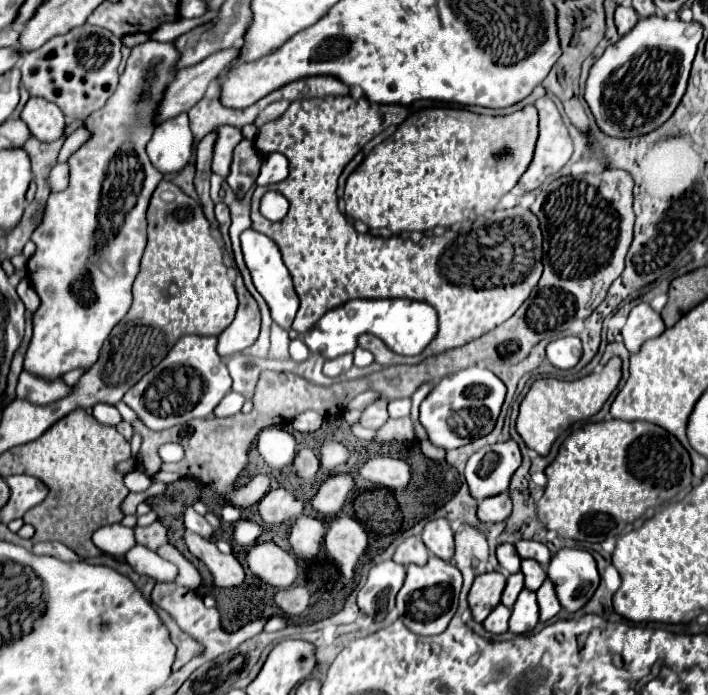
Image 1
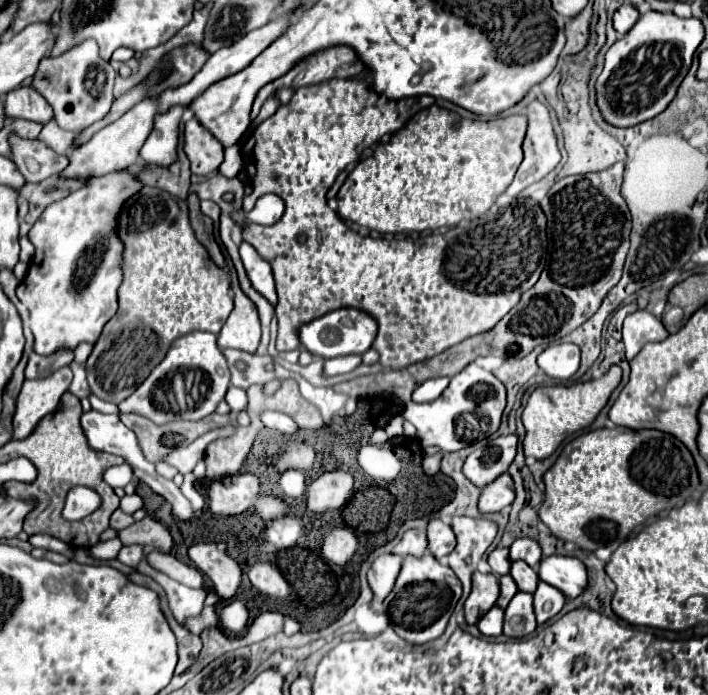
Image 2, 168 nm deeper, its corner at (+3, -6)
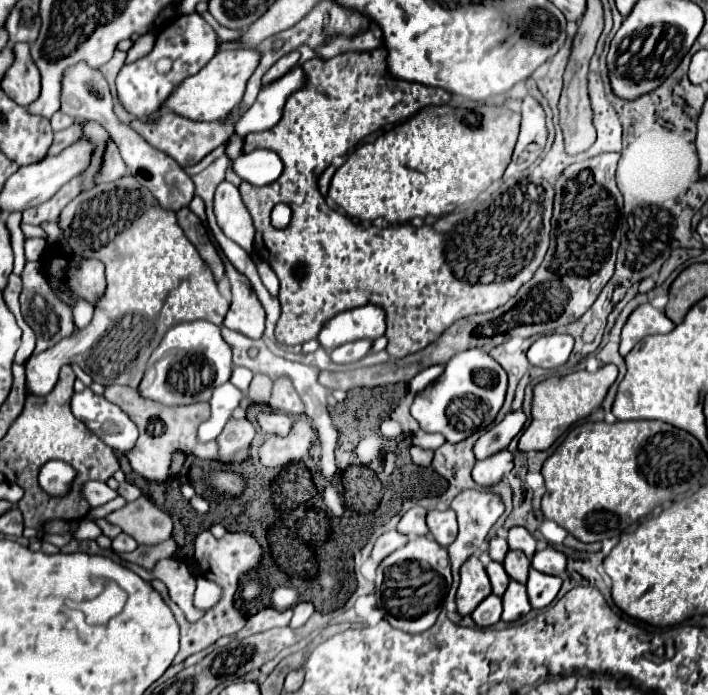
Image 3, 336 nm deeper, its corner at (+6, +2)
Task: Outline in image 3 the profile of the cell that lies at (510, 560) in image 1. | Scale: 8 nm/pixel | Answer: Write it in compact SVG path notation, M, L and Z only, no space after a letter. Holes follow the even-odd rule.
M502 537L490 539L490 557L492 557L494 561L502 563L504 557L506 557L506 553L508 553L508 543L506 543L506 539L502 539Z

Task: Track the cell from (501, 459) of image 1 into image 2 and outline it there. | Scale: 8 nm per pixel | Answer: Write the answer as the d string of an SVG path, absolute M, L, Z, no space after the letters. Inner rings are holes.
M515 433L501 435L497 439L491 439L483 449L473 451L463 467L467 479L477 487L485 487L485 483L491 483L493 479L497 479L497 475L505 473L515 459L517 441L519 437Z

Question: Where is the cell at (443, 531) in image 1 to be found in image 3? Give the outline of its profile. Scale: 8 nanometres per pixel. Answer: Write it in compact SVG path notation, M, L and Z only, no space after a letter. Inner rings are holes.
M452 509L428 511L428 529L438 545L448 547L456 539L456 533L458 533L454 511Z

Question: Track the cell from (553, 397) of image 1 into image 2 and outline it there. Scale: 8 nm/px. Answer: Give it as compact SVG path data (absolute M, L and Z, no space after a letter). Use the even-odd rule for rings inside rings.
M613 365L601 379L585 381L585 383L575 383L575 385L553 385L553 387L537 387L529 403L523 411L523 425L525 425L525 441L523 441L523 451L525 457L535 457L535 459L547 459L567 435L573 435L585 427L589 427L599 411L607 405L609 395L615 391L615 387L621 381L621 367Z

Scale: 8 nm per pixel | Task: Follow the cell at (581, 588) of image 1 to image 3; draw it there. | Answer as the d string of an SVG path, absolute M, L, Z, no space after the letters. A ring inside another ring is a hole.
M546 547L542 551L536 551L534 557L532 557L532 567L540 573L546 573L546 575L564 575L566 573L566 555L554 547Z

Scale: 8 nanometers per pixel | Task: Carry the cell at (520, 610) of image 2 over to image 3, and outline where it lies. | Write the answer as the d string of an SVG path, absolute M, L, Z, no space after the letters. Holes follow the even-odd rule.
M510 581L504 597L504 611L502 611L502 621L506 623L514 623L518 619L522 619L524 615L530 613L530 603L528 603L528 593L526 593L526 585L518 583L518 581Z

